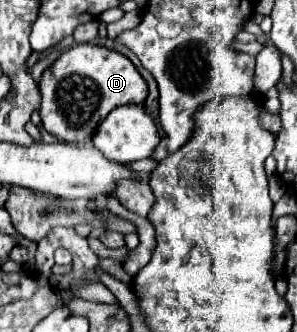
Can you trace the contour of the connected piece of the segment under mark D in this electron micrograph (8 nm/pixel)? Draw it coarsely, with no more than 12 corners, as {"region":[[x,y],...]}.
{"region":[[94,44],[42,74],[40,118],[60,142],[88,144],[116,106],[142,104],[146,80]]}

